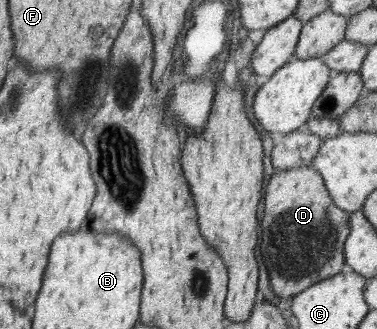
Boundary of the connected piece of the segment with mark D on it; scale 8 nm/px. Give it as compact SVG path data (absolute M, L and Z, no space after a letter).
M313 166L277 171L265 187L259 251L267 265L271 289L280 298L293 298L313 284L338 275L344 266L344 243L349 236L350 214L335 206L321 174Z

